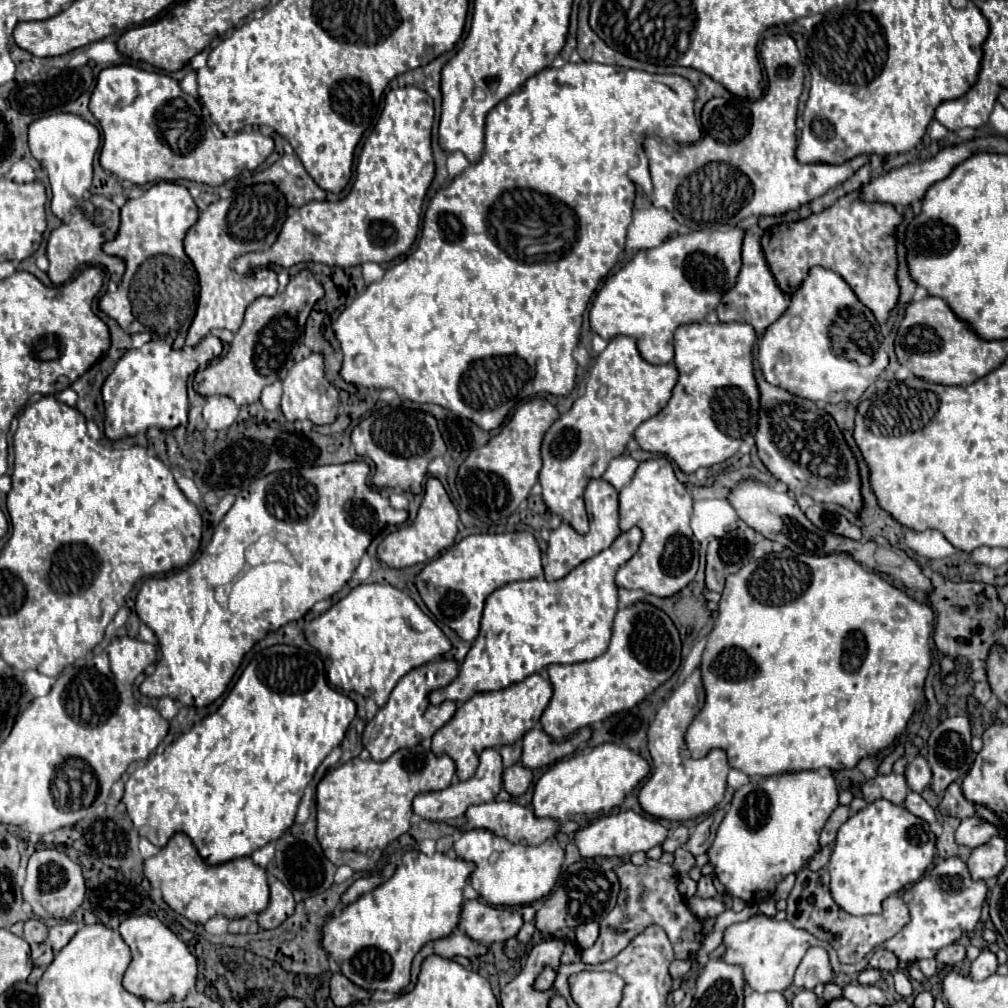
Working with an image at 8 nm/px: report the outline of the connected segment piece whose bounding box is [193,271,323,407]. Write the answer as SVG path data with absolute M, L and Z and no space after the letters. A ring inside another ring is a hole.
M299 271L295 277L291 277L283 293L275 297L259 297L245 311L245 321L235 333L235 341L231 343L229 353L199 371L193 379L193 389L203 397L227 395L239 407L257 401L261 389L279 379L279 371L283 369L291 349L303 343L305 321L315 301L319 301L321 297L323 287L309 271Z

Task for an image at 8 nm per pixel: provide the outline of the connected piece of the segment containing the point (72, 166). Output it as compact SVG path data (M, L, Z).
M55 113L41 117L29 125L29 149L41 163L51 183L51 211L63 219L77 201L89 191L93 181L93 159L101 145L97 127L73 113Z

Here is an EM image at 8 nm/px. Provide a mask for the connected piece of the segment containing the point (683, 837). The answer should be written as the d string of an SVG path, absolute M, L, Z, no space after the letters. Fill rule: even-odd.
M679 825L665 841L663 841L663 851L669 851L669 853L673 853L675 849L679 849L679 847L683 847L685 843L687 843L687 839L689 839L689 829L685 827L685 825Z

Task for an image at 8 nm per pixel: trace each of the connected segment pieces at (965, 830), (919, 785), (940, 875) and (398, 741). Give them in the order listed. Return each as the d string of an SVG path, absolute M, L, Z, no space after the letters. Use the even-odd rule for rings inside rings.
M967 817L961 821L955 839L961 845L967 845L971 849L975 849L977 845L985 845L985 841L989 841L989 837L999 835L997 827L979 819L979 817Z
M921 755L915 757L913 763L907 767L905 779L907 779L907 785L913 791L917 791L917 793L921 793L925 787L929 787L929 783L931 783L931 769L929 769L927 761Z
M961 857L939 859L937 865L915 885L907 887L903 899L911 911L911 921L881 947L897 955L899 961L917 963L927 957L935 957L939 949L955 943L965 931L971 931L983 911L987 885L973 881L969 869Z
M437 659L433 663L427 663L423 667L413 669L409 675L401 677L397 687L393 689L387 705L379 709L379 713L367 723L363 731L363 747L371 753L373 761L387 761L395 751L405 747L415 747L427 737L433 737L435 731L439 731L457 710L457 705L452 701L444 701L441 705L431 705L429 693L433 689L441 689L449 685L459 673L459 667L455 661L449 659ZM421 711L435 713L435 715L419 715Z

